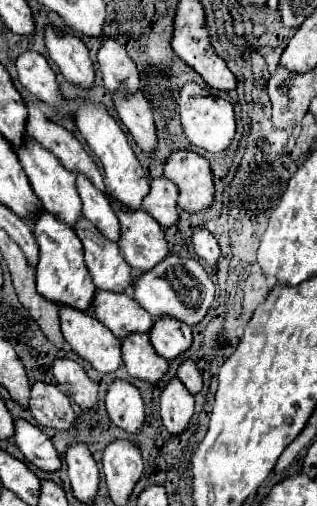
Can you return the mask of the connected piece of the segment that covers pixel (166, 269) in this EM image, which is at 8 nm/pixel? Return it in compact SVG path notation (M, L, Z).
M168 255L156 269L142 273L132 283L132 297L154 317L176 317L188 325L196 325L204 319L212 299L214 299L214 283L210 281L206 269L196 259L182 259L176 255Z

